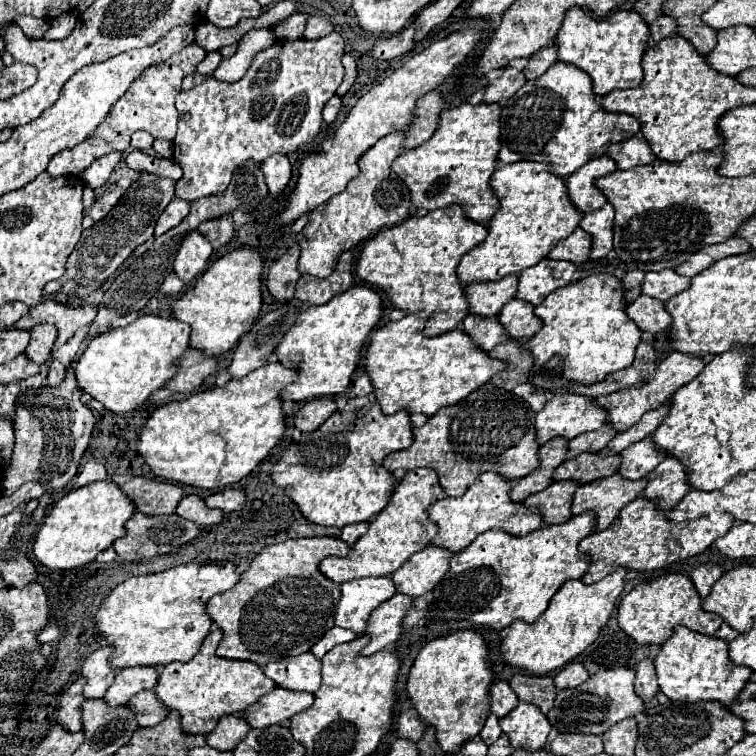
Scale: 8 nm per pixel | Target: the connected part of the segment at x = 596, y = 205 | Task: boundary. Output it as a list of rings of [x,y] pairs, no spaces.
[[[599,156],[591,162],[587,162],[585,166],[581,166],[579,170],[575,170],[571,176],[567,176],[567,194],[569,200],[575,204],[575,208],[581,214],[589,214],[593,210],[599,210],[607,200],[603,198],[601,190],[595,190],[593,180],[605,174],[615,172],[617,166],[615,162],[611,162],[611,158],[607,156]]]

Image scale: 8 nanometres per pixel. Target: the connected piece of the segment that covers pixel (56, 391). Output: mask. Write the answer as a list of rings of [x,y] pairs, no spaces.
[[[73,366],[67,370],[65,380],[59,386],[43,386],[39,388],[25,388],[19,392],[15,400],[15,452],[9,460],[5,470],[5,480],[1,484],[1,493],[10,496],[19,489],[24,482],[39,480],[51,488],[49,494],[39,498],[39,506],[35,516],[45,516],[47,508],[51,506],[53,494],[59,492],[69,480],[77,474],[79,460],[89,444],[91,430],[93,430],[93,414],[91,410],[79,400],[83,394],[75,382]]]

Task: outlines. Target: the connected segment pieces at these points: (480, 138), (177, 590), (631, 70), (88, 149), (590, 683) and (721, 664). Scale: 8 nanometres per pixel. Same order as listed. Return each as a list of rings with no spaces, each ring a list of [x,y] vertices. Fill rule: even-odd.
[[[465,102],[453,110],[443,110],[435,134],[421,146],[407,150],[393,160],[391,170],[407,184],[413,206],[435,210],[435,208],[447,208],[451,204],[459,204],[465,210],[465,216],[479,224],[485,224],[491,218],[491,214],[495,214],[497,198],[495,194],[491,194],[489,178],[495,170],[497,152],[499,152],[499,114],[501,114],[499,104],[473,106]]]
[[[217,562],[183,564],[117,584],[95,614],[95,632],[113,646],[109,666],[123,670],[133,666],[189,662],[211,628],[211,620],[205,616],[207,600],[219,592],[231,590],[237,580],[239,574],[233,562]]]
[[[581,8],[567,10],[557,32],[557,60],[585,70],[593,80],[593,94],[637,88],[643,80],[641,56],[647,40],[647,24],[637,12],[619,10],[607,18],[593,18]]]
[[[189,44],[181,52],[173,54],[161,64],[149,66],[141,72],[141,76],[131,84],[131,88],[115,102],[107,118],[97,126],[97,130],[83,140],[81,144],[73,146],[71,150],[61,150],[55,154],[47,166],[47,172],[51,176],[63,176],[63,174],[77,174],[91,166],[97,158],[109,154],[109,152],[123,152],[129,148],[129,138],[137,130],[145,130],[155,138],[173,140],[177,134],[177,112],[175,112],[175,94],[181,90],[181,80],[195,70],[195,66],[207,56],[207,52],[197,46]]]
[[[607,668],[593,674],[587,682],[577,688],[559,690],[555,706],[547,712],[547,720],[557,732],[579,732],[601,736],[615,722],[623,718],[633,718],[637,712],[643,712],[643,700],[633,690],[635,672],[631,668]]]
[[[675,626],[673,634],[663,642],[661,652],[655,656],[653,664],[657,672],[659,690],[669,700],[679,700],[679,702],[717,700],[723,706],[729,706],[751,676],[751,670],[747,666],[735,666],[729,660],[725,640],[697,634],[683,626]]]

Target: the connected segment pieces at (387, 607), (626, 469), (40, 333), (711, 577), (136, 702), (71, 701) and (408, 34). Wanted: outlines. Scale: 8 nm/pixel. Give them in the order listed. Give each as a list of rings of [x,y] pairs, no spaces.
[[[395,594],[371,612],[367,626],[363,630],[363,634],[367,634],[371,640],[359,652],[361,656],[371,656],[375,652],[379,652],[381,648],[393,644],[401,636],[401,632],[403,632],[401,622],[403,622],[403,616],[409,610],[411,602],[413,602],[413,598],[407,598],[405,594]]]
[[[647,436],[641,442],[631,444],[619,456],[621,456],[621,464],[617,472],[627,480],[639,480],[645,474],[649,474],[663,460],[665,454],[657,452],[655,444],[651,442],[651,436]]]
[[[53,324],[35,326],[31,332],[31,342],[29,342],[25,354],[37,364],[45,364],[51,356],[55,340],[57,340],[57,328]]]
[[[701,564],[701,566],[697,566],[697,568],[691,570],[689,578],[691,578],[691,582],[695,584],[699,596],[701,596],[701,598],[707,598],[711,586],[721,578],[721,574],[723,574],[723,572],[721,572],[719,566],[715,566],[715,564]]]
[[[143,690],[143,692],[135,694],[127,702],[127,708],[137,716],[137,724],[141,728],[155,726],[155,724],[163,722],[163,718],[169,712],[169,710],[163,710],[163,706],[159,706],[159,700],[155,698],[153,690]]]
[[[77,678],[69,688],[61,692],[59,698],[59,712],[57,712],[57,724],[63,726],[67,732],[79,732],[81,730],[81,716],[79,706],[83,704],[83,678]]]
[[[413,26],[405,28],[399,34],[393,34],[389,38],[379,38],[375,46],[371,48],[371,56],[377,60],[393,60],[413,48]]]

